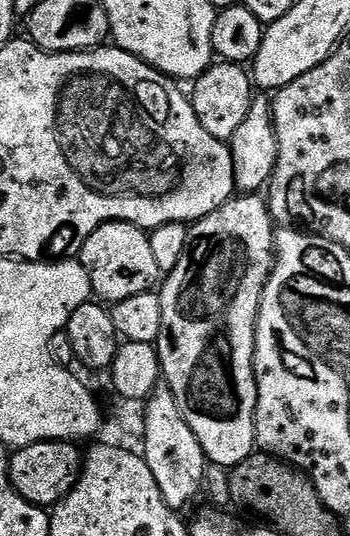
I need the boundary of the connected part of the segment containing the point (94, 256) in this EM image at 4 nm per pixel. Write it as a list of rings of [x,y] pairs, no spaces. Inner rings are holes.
[[[110,220],[96,228],[81,247],[79,259],[91,278],[93,296],[110,305],[123,302],[123,298],[135,298],[135,294],[150,291],[163,276],[151,251],[149,232],[128,224],[126,220]]]

